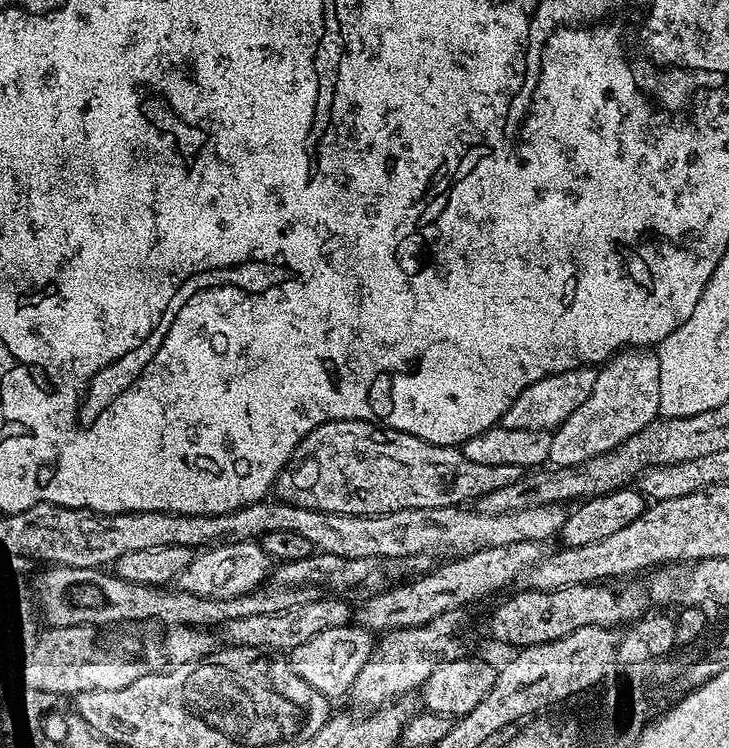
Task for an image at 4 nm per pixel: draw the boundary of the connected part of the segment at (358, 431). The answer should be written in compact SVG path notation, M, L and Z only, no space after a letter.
M354 419L328 420L326 423L319 424L310 434L300 440L294 450L294 454L291 455L287 467L280 472L279 478L276 479L274 492L277 499L280 499L285 504L298 506L300 509L322 510L324 513L354 514L355 516L377 516L378 514L393 513L394 510L402 509L450 508L465 503L468 501L466 499L470 499L470 502L472 502L488 492L509 486L509 484L518 481L525 472L526 470L520 466L507 464L490 466L489 463L470 462L470 460L466 458L463 449L455 445L430 443L427 440L418 438L416 435L406 434L405 431L385 428L383 425L376 424L375 421Z

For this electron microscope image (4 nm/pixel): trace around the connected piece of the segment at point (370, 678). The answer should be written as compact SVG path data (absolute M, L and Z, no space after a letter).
M458 610L432 618L432 620L414 627L402 627L385 631L376 641L366 664L358 673L348 693L349 699L360 710L375 710L393 703L394 698L423 686L433 670L447 662L465 657L464 644L456 634L460 630Z

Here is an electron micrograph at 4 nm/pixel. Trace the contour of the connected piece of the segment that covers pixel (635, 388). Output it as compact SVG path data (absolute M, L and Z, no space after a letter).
M629 348L604 361L590 396L552 432L547 463L554 468L569 468L598 454L614 450L626 438L638 434L642 426L660 416L658 402L659 355L655 351Z

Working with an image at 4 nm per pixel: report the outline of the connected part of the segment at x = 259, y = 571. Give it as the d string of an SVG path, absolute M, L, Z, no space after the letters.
M234 540L205 547L193 555L190 566L178 577L178 588L207 599L230 599L263 585L273 571L274 561L256 540Z

